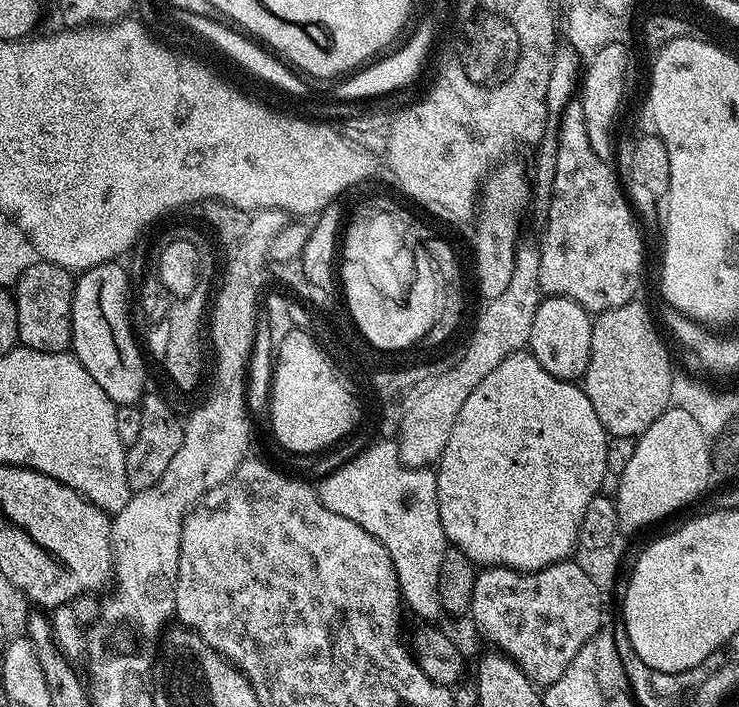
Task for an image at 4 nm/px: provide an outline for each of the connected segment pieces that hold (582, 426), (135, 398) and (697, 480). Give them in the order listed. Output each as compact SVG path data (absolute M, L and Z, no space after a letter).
M521 350L510 354L506 362L500 363L462 402L462 410L458 410L458 418L454 422L454 430L450 430L450 442L446 442L446 450L442 450L440 459L435 465L436 485L438 486L438 514L442 518L442 530L447 543L457 548L472 560L476 566L499 566L501 568L516 568L520 572L537 572L560 560L569 559L578 548L578 530L582 522L582 514L586 514L586 506L590 506L590 498L600 492L602 474L606 470L606 450L609 434L598 422L598 414L594 414L594 406L590 406L590 398L586 398L583 387L579 383L562 378L554 378L534 358L531 351Z
M120 262L85 268L76 280L72 299L71 351L86 366L86 374L106 390L115 404L139 405L145 395L144 356L128 325L128 276Z
M673 406L639 436L634 454L630 462L626 462L626 470L622 470L622 482L614 497L618 522L625 533L633 534L699 498L712 472L708 443L710 437L702 432L692 415Z

